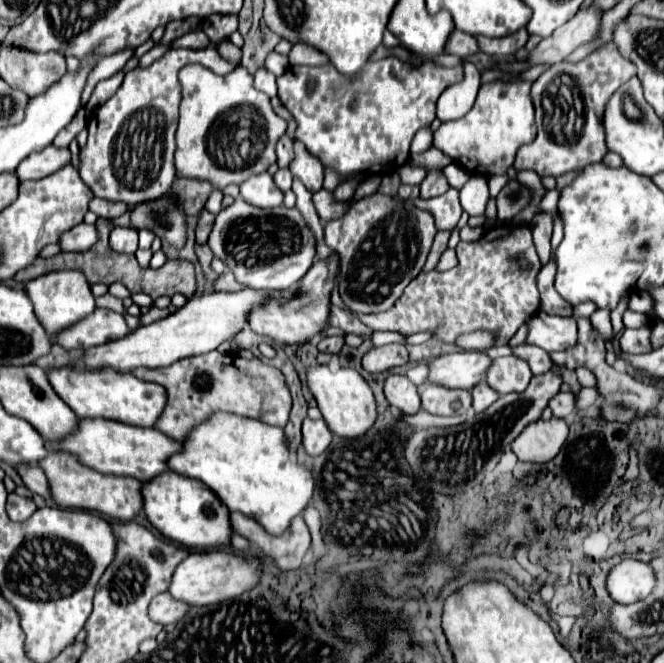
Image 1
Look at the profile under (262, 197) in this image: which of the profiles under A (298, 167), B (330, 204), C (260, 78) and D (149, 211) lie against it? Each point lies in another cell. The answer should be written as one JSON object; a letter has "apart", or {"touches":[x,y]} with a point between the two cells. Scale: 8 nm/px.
{"A":"apart","B":"apart","C":"apart","D":"apart"}

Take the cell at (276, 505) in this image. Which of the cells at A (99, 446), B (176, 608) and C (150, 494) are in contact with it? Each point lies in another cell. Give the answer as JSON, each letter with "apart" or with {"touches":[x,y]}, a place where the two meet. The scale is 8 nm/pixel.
{"A":{"touches":[172,455]},"B":"apart","C":{"touches":[206,487]}}

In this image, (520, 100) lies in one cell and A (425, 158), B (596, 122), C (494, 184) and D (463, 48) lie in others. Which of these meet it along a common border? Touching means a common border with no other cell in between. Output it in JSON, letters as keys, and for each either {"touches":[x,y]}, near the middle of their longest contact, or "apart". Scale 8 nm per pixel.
{"A":{"touches":[443,153]},"B":{"touches":[535,125]},"C":{"touches":[497,174]},"D":"apart"}

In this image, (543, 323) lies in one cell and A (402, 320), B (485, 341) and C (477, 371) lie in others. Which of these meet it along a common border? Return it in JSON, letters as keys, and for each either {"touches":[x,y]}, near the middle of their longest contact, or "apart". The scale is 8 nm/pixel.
{"A":{"touches":[533,313]},"B":"apart","C":"apart"}

